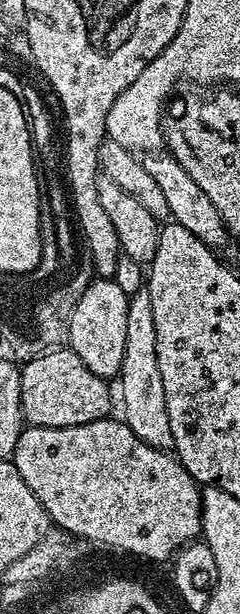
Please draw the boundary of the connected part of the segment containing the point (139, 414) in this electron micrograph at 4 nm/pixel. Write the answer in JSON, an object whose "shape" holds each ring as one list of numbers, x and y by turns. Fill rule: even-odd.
{"shape":[[145,286,129,296,127,332,124,337,124,358,118,374,122,397,123,422,145,444,158,450,171,450,174,446,168,407,165,404,164,381,161,380,159,361,156,358,156,325,153,324,151,295]]}

